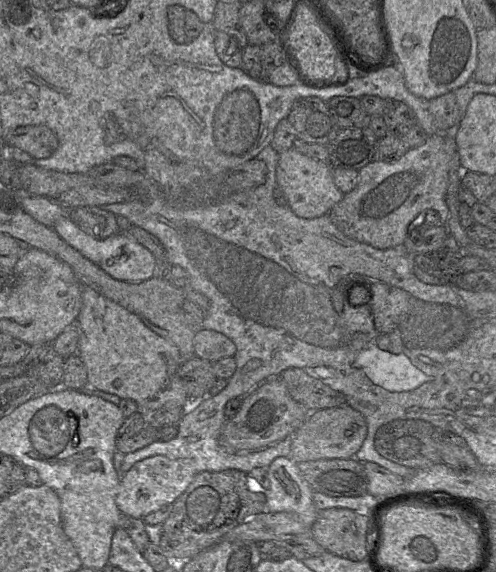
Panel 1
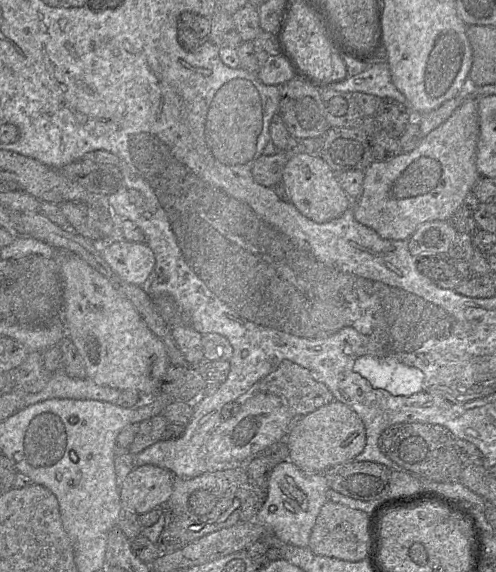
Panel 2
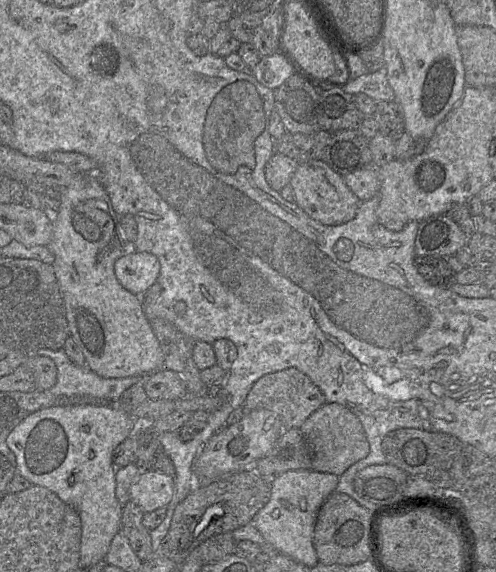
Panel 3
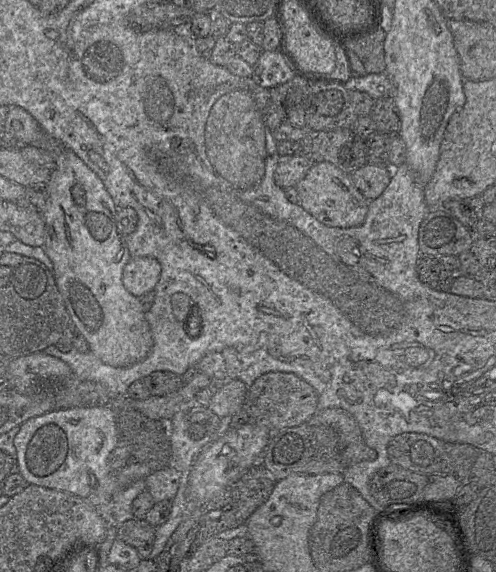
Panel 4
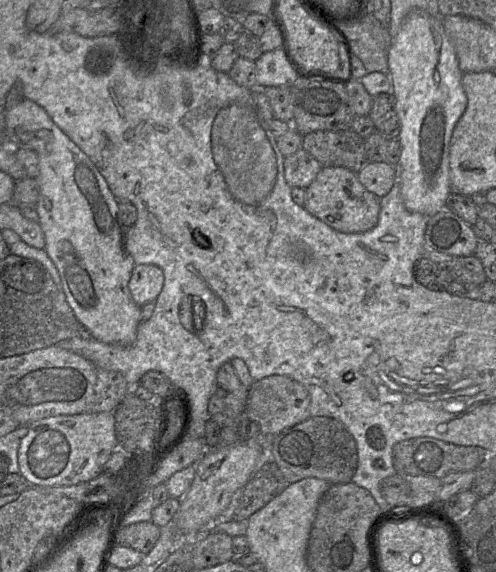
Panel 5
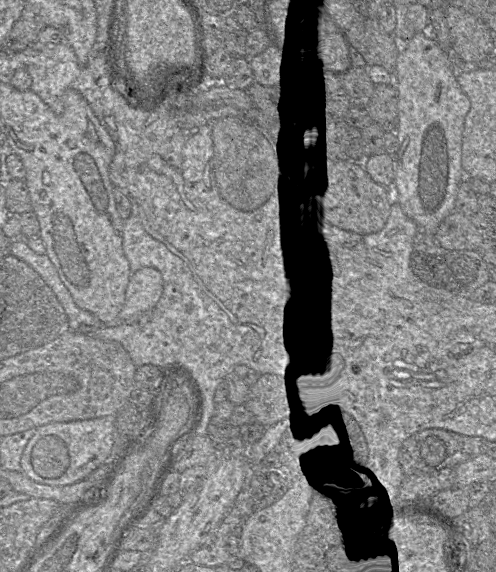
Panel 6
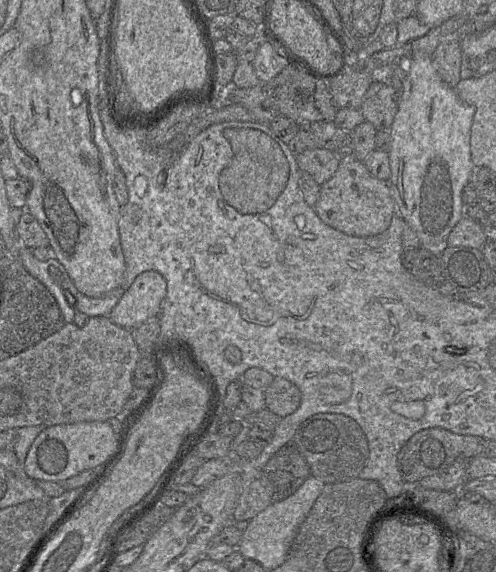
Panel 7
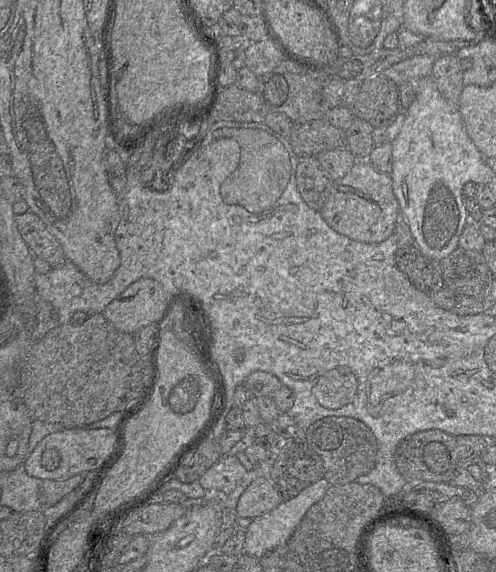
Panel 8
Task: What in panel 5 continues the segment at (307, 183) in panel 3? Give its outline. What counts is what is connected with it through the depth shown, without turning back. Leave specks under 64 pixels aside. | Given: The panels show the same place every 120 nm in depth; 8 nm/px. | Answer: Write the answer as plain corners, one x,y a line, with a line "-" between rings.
322,167
316,179
305,189
304,208
332,229
343,233
360,233
378,221
380,198
359,181
357,172
343,167

